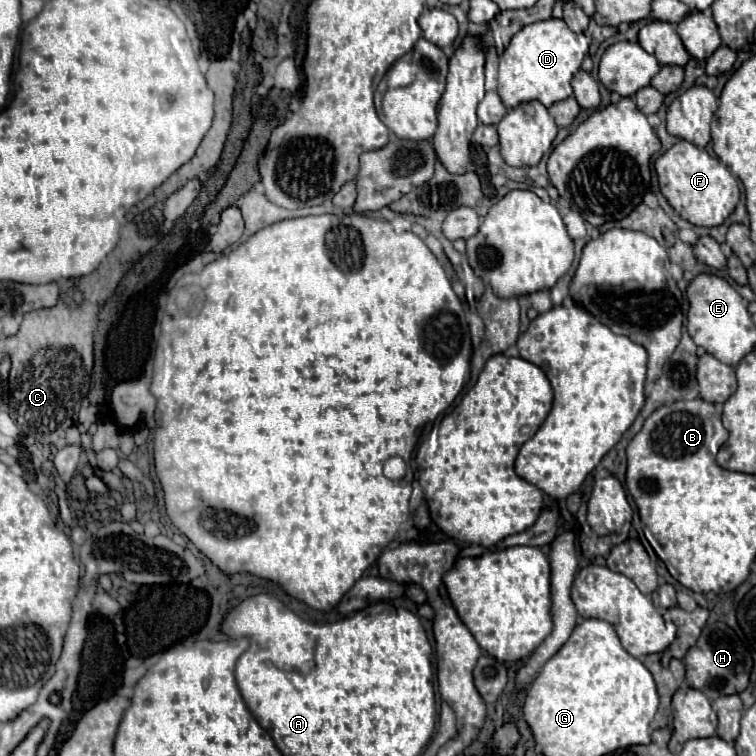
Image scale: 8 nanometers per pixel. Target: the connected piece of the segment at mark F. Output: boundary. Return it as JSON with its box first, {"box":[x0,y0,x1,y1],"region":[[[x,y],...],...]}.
{"box":[655,140,741,226],"region":[[[679,140],[665,154],[655,160],[655,172],[659,178],[661,194],[673,206],[673,210],[695,226],[719,226],[735,210],[741,190],[731,170],[707,150],[697,148],[685,140]]]}

